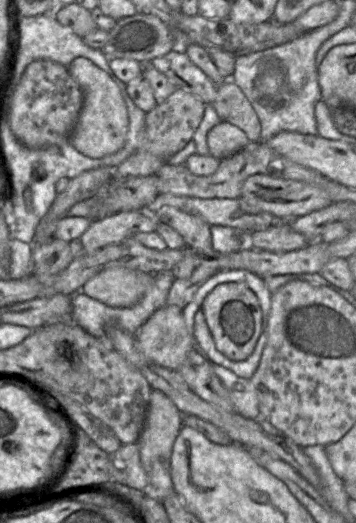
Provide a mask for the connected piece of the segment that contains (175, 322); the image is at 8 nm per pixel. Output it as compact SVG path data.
M165 305L158 309L139 329L136 340L142 353L153 363L178 370L188 353L194 349L194 334L186 326L182 309Z

